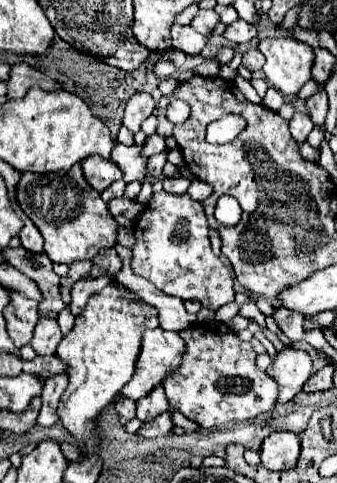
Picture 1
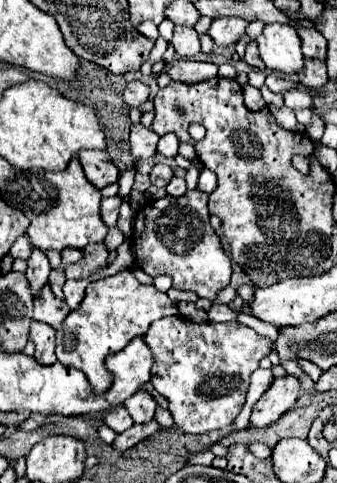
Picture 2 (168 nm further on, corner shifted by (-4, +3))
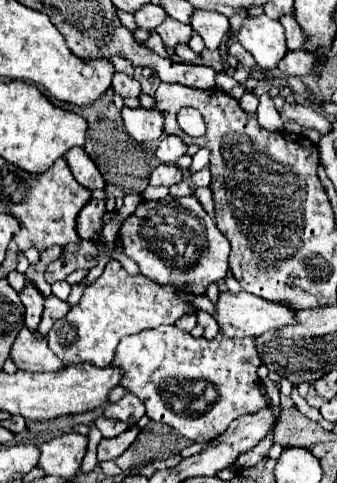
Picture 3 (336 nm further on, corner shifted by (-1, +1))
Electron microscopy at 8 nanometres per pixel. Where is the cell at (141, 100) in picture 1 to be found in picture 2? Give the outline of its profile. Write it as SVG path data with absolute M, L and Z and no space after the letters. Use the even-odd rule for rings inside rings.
M131 81L131 83L127 83L127 87L123 91L123 99L127 105L139 107L141 103L145 103L149 99L149 87L141 81Z

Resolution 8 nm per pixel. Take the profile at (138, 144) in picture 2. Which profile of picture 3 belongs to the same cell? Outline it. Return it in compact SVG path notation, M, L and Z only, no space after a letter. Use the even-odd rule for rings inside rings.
M122 109L122 119L126 131L138 141L138 143L148 143L148 141L158 141L162 135L162 119L156 109Z

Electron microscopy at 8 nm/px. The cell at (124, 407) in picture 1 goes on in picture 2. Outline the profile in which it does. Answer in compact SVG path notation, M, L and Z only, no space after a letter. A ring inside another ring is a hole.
M119 405L119 407L111 409L111 411L103 417L103 421L105 421L105 425L107 425L107 427L111 427L117 435L119 435L119 433L123 433L125 429L129 429L129 427L133 425L133 419L129 417L129 413L127 413L127 409L125 409L123 405Z

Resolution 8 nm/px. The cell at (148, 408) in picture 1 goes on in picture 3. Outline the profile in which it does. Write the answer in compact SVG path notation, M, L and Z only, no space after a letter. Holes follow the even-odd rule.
M132 393L124 395L118 403L110 403L110 405L106 405L106 409L104 409L104 417L120 419L120 421L128 423L130 427L136 425L138 419L144 417L144 415L146 415L146 407L144 407L144 403L142 403L136 395L132 395Z

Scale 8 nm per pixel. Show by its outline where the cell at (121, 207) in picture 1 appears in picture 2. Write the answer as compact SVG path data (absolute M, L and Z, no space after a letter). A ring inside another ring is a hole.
M107 197L101 199L101 215L107 227L115 227L117 225L117 217L119 217L119 207L121 207L121 197Z

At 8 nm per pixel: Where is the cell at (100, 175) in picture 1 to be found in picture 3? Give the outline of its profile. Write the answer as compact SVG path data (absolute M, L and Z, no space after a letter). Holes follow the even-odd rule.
M74 147L72 151L68 151L66 161L68 161L70 171L76 177L76 181L80 185L84 185L86 189L94 191L94 189L104 189L106 187L102 173L96 169L96 163L88 157L88 153L84 149Z

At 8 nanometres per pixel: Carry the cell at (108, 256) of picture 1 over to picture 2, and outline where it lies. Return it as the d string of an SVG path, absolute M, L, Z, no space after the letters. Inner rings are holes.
M105 243L87 245L87 249L83 249L83 257L79 259L79 263L63 267L63 273L67 279L85 279L91 273L107 267L107 255L109 255L109 251L107 251Z

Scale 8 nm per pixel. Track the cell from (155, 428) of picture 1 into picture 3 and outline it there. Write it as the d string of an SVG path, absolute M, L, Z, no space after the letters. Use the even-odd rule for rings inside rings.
M134 425L114 439L102 439L98 445L98 461L108 461L108 459L120 457L128 449L128 445L136 439L138 433L140 433L140 429L138 429L138 425Z

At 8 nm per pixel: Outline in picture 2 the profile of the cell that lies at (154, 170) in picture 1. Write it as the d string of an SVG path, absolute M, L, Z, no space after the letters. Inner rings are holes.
M157 163L153 169L151 169L151 183L157 185L157 187L165 187L167 181L171 181L171 177L175 177L175 171L167 165L167 163Z

